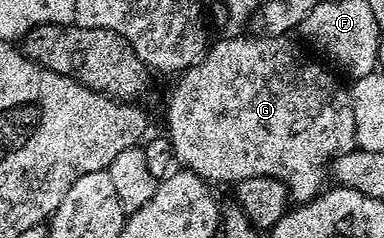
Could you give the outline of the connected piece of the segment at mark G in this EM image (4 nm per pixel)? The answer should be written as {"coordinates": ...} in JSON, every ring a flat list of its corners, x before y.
{"coordinates":[[254,36,255,38,223,38,219,43,212,45,202,58,178,75,179,83,171,90,171,99,167,102,167,129,165,134,172,142,172,150,175,153,174,161,182,169,191,170,197,177,204,178,209,184,215,182,230,182,236,184,246,178,263,176,275,177,287,185,290,201,295,204,311,202,323,193,325,183,329,178,329,167,332,162,343,153,349,153,356,149,355,145,355,121,353,120,353,104,351,103,351,91,346,85,342,86,326,65,318,66,312,55,298,41,290,42,287,36]]}

